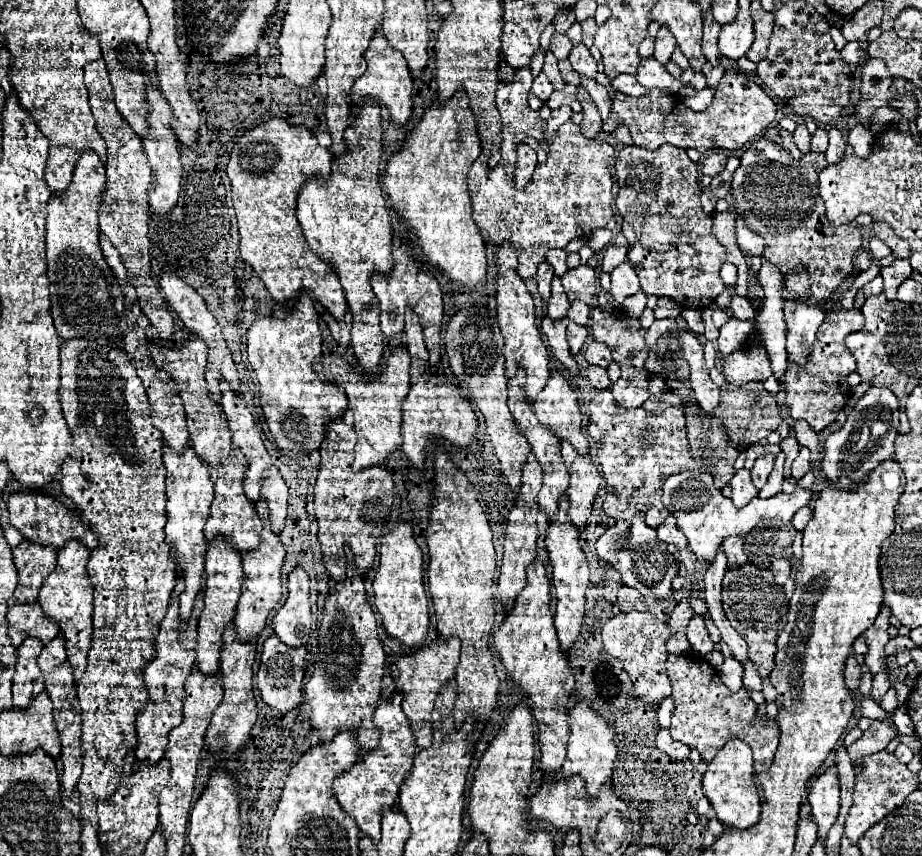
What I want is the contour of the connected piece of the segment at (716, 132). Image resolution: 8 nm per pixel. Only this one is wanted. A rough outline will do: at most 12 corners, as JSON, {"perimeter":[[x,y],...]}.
{"perimeter":[[727,70],[703,112],[667,90],[613,92],[601,132],[645,150],[741,150],[777,116],[753,74]]}

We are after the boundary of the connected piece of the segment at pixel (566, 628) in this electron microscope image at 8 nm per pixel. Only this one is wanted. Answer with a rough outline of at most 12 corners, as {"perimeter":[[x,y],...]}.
{"perimeter":[[563,494],[545,546],[563,652],[579,636],[587,558]]}

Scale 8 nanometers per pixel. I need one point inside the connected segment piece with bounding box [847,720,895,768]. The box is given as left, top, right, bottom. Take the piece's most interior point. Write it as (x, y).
(880, 734)

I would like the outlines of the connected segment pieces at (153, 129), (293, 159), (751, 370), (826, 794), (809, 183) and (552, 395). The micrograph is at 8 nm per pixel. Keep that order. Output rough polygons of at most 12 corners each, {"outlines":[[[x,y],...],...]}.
{"outlines":[[[147,86],[149,204],[163,216],[179,198],[177,136],[167,100]],[[271,118],[229,158],[241,258],[273,300],[309,290],[337,320],[339,276],[307,248],[301,184],[331,152]],[[743,342],[723,358],[731,384],[765,382],[771,372],[767,350]],[[827,768],[809,790],[811,816],[827,838],[839,816],[839,774]],[[759,138],[733,174],[731,212],[787,276],[809,268],[825,304],[853,272],[857,226],[827,224],[825,154]],[[551,372],[533,410],[559,440],[579,454],[581,432],[577,396],[561,372]]]}

